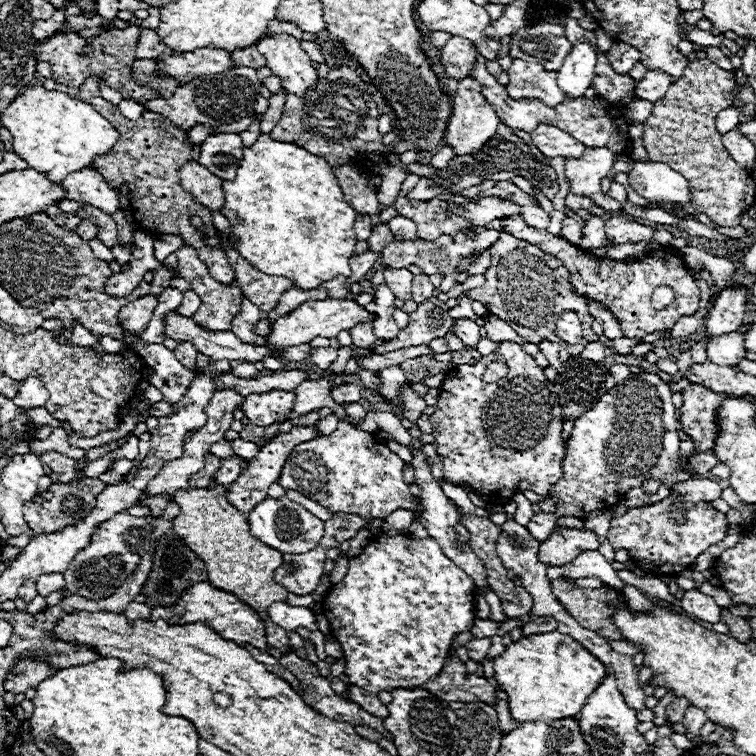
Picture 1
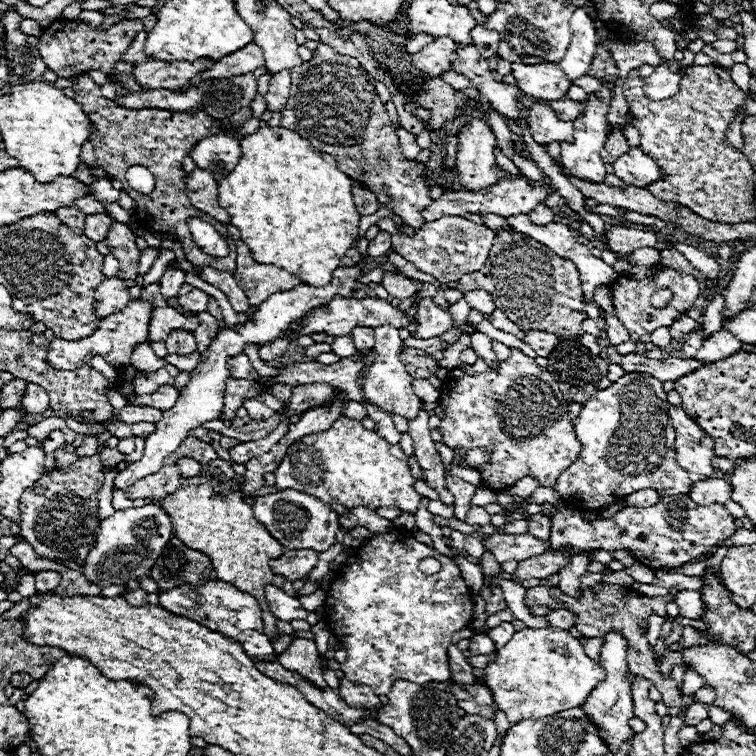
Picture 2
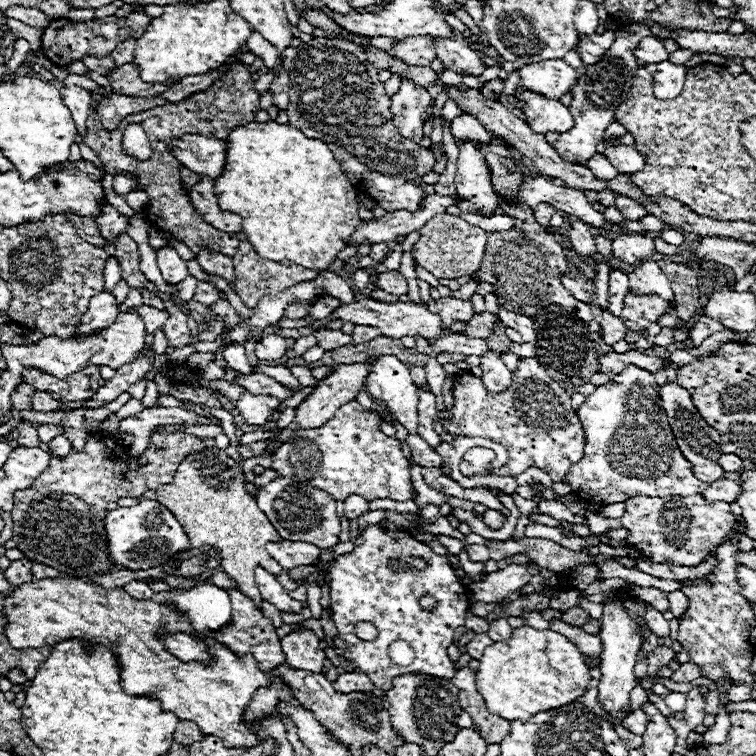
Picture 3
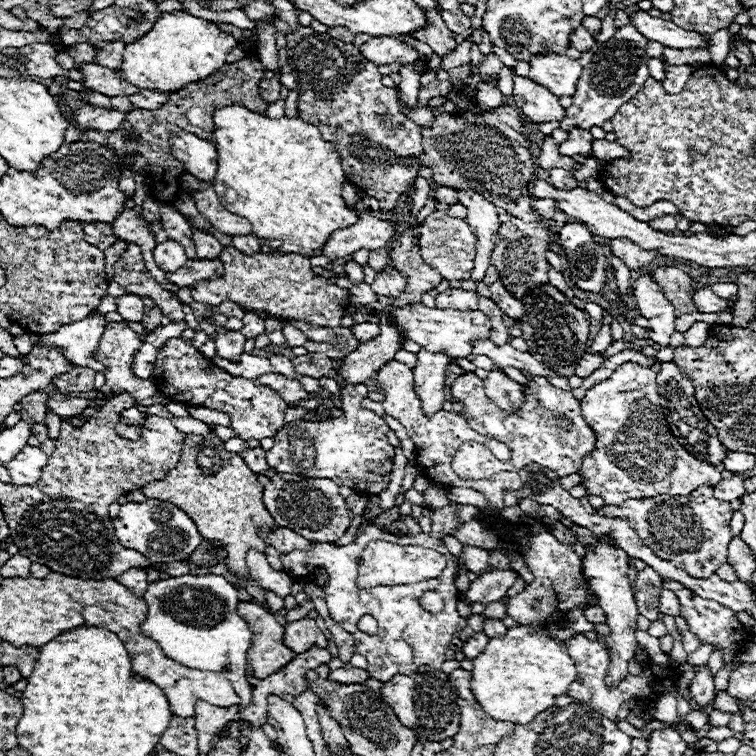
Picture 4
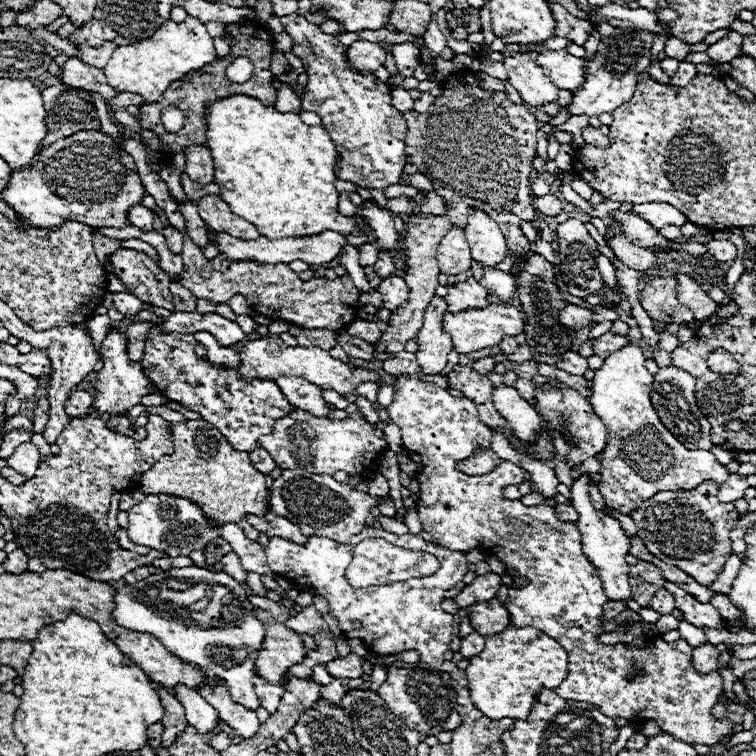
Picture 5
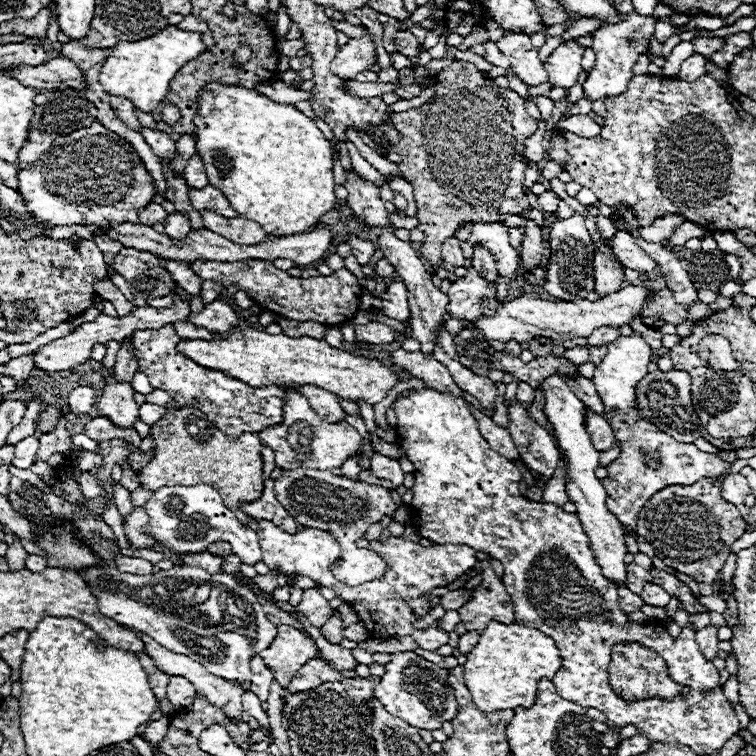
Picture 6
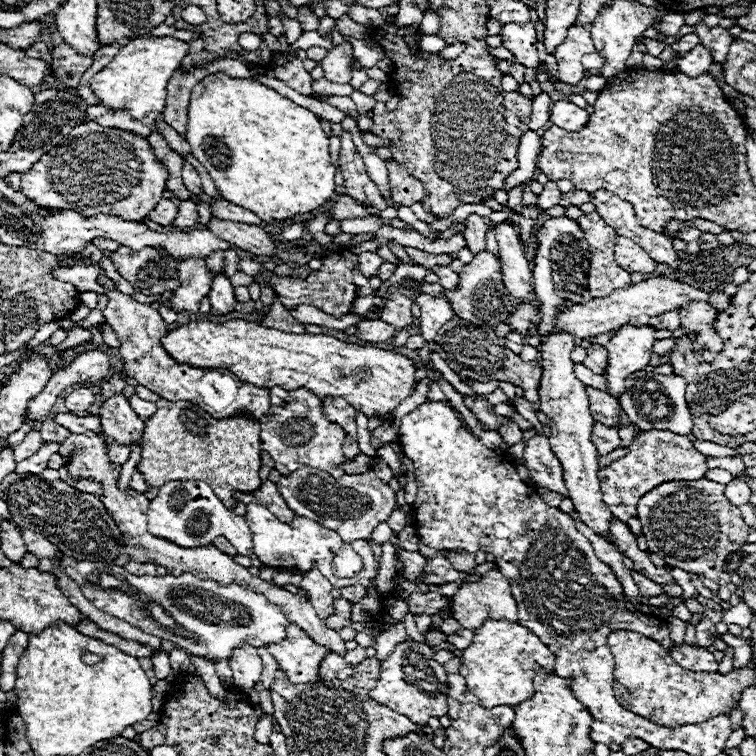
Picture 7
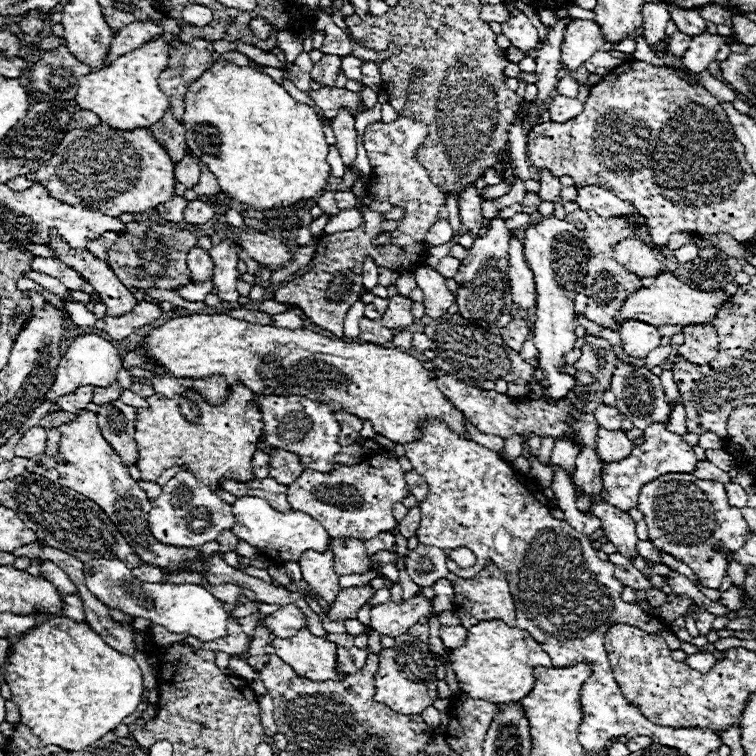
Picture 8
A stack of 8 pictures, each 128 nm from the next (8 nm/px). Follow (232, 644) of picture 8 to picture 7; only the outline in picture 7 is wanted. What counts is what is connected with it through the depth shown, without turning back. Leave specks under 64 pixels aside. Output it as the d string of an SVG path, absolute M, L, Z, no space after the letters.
M242 644L232 652L232 676L234 676L234 684L242 690L250 690L254 688L254 682L260 678L262 672L262 662L260 656L256 654L254 646Z

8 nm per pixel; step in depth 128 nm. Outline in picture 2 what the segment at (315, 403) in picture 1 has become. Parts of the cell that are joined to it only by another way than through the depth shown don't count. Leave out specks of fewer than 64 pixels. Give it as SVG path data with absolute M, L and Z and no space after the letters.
M286 418L286 420L280 422L280 426L278 426L274 432L270 432L270 434L262 438L262 440L240 442L238 446L230 448L232 460L234 460L236 464L246 464L248 460L252 459L252 456L260 456L260 452L268 452L268 450L282 438L282 434L288 430L288 426L290 426L290 422L288 422L288 418Z

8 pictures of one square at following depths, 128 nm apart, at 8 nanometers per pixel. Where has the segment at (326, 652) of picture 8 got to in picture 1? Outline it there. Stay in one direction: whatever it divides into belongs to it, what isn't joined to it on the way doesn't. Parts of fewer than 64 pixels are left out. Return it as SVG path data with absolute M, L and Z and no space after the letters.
M210 582L208 584L196 584L196 586L188 588L188 592L184 592L174 606L156 606L156 608L152 608L150 610L150 618L152 620L162 618L168 624L204 622L206 626L214 628L226 640L234 640L240 646L250 644L250 646L254 646L254 648L258 648L262 652L268 652L264 622L260 620L258 612L254 608L250 608L248 604L244 604L242 600L238 600L234 594L214 588Z

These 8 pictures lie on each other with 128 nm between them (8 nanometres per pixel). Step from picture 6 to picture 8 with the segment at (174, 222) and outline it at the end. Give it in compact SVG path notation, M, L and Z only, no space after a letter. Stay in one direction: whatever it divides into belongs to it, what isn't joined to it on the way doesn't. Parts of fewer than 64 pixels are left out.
M190 200L186 204L186 210L184 210L184 222L186 224L204 224L212 218L216 218L214 206L210 206L202 200Z

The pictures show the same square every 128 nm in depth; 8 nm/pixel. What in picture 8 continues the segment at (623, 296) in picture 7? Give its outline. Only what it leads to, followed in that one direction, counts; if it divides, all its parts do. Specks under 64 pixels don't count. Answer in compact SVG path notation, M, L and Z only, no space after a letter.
M662 272L654 286L650 288L640 288L640 292L632 294L624 302L624 308L620 310L620 320L644 320L652 326L662 326L662 324L678 324L678 326L690 326L690 324L708 324L714 326L716 314L720 306L728 300L724 290L714 290L714 292L698 292L680 282L672 272Z

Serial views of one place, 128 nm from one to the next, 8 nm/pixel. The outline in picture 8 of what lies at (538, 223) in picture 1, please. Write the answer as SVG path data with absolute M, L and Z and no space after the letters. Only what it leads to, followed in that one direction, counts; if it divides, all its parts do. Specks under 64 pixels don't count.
M540 170L538 176L540 176L540 192L538 192L540 198L546 202L554 202L562 190L560 180L550 170Z

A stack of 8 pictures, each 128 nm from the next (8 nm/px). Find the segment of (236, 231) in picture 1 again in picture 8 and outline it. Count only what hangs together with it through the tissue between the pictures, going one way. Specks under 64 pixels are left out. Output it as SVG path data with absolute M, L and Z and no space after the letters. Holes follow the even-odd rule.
M218 60L188 86L184 104L186 110L182 122L186 128L186 144L208 166L222 192L230 198L254 206L256 210L268 210L286 208L298 200L312 200L326 188L326 178L330 176L330 166L326 164L328 144L318 114L312 106L296 102L270 76L250 66L236 66L230 60ZM368 260L368 262L364 262L364 272L362 272L362 284L364 284L364 288L368 290L368 292L372 292L376 286L378 286L378 268L376 268L376 264L372 262L372 260Z

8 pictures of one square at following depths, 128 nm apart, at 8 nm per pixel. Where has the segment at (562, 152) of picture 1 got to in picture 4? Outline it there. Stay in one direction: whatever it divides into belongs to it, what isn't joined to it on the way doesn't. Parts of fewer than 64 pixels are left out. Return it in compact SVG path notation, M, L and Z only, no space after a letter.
M512 70L512 82L514 82L514 104L520 108L520 112L532 120L532 122L546 122L546 120L562 120L566 116L566 110L560 106L558 96L554 96L548 88L542 84L518 76Z

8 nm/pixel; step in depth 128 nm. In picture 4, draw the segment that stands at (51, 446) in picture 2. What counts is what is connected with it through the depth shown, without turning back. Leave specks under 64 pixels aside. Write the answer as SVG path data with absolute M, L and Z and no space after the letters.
M48 412L46 414L46 428L48 428L48 436L52 438L52 440L56 440L58 438L58 434L60 434L62 418L60 416L56 416L54 412Z

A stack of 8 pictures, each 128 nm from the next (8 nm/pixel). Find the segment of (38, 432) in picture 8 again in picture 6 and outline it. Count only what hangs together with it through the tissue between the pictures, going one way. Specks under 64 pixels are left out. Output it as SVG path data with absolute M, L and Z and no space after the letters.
M28 436L28 438L20 440L16 444L16 450L14 450L12 466L16 466L16 468L30 468L32 462L34 462L36 452L38 452L38 438L36 436Z

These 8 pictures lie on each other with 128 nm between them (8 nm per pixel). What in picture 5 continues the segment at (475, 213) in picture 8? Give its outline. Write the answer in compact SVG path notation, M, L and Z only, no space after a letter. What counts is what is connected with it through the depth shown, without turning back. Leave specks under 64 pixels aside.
M484 266L482 270L484 272L482 272L480 284L484 284L484 288L488 288L488 294L498 296L502 300L512 298L516 284L514 284L514 278L512 278L510 272L496 270L496 268L490 268L490 266Z

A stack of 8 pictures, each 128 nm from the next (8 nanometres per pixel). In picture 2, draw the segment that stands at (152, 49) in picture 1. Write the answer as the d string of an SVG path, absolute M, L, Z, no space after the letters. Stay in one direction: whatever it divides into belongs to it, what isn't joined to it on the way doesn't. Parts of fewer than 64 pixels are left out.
M142 30L142 32L138 32L136 36L134 36L134 40L132 40L132 44L128 46L128 50L122 54L122 60L124 62L148 62L150 60L150 56L146 56L144 54L144 42L146 42L146 32Z

